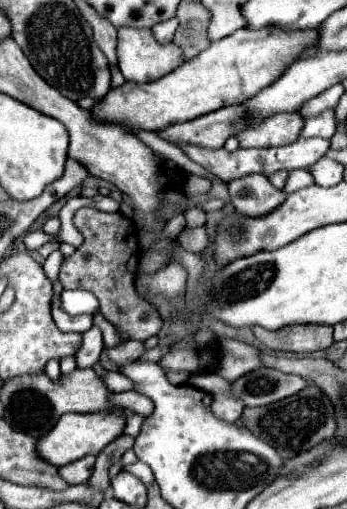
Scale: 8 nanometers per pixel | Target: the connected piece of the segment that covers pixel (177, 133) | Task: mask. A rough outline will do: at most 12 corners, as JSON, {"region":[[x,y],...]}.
{"region":[[227,106],[157,134],[171,144],[223,148],[245,112]]}

